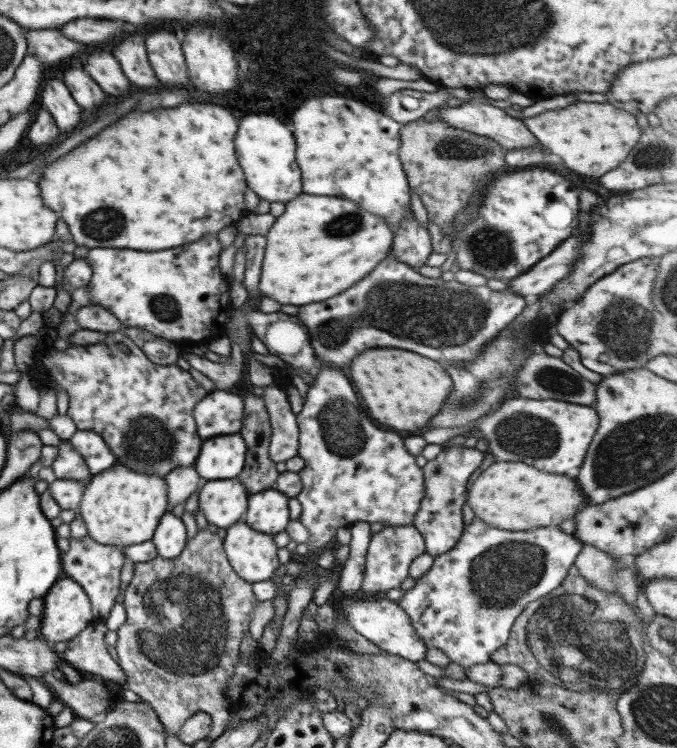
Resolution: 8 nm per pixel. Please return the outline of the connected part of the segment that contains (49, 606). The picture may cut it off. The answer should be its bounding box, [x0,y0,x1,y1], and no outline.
[37,576,93,644]

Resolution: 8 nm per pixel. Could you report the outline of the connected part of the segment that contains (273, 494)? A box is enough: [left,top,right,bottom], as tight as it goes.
[242,488,290,536]

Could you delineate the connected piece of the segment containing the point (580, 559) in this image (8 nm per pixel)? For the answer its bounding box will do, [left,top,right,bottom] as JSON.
[573,544,617,595]

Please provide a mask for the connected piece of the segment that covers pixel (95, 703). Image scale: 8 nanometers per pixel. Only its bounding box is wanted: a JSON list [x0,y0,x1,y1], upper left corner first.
[43,673,108,721]

